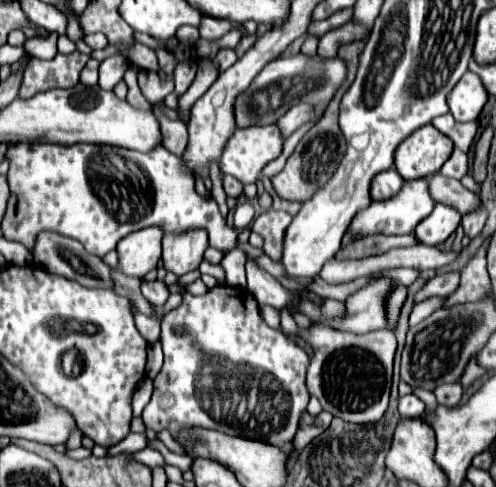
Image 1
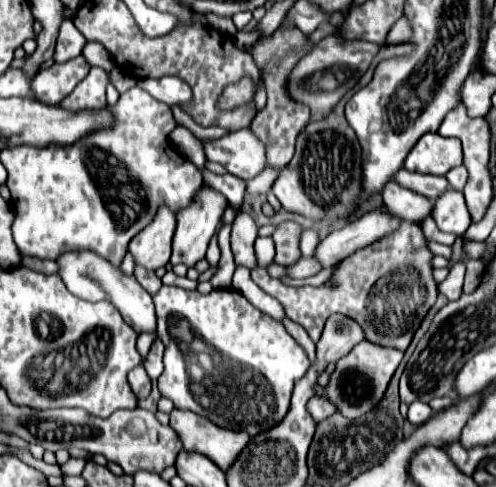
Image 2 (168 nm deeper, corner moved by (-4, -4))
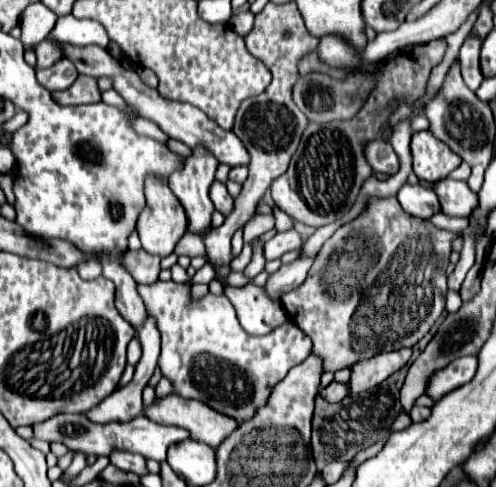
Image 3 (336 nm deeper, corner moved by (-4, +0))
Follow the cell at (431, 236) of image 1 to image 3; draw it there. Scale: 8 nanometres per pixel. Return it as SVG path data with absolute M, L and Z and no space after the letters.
M446 177L434 183L432 189L440 199L442 213L448 217L470 217L470 213L478 205L478 197L468 189L466 181L456 181Z

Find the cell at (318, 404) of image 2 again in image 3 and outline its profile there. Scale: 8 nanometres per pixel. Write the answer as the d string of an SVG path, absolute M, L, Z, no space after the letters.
M332 381L328 387L320 391L320 395L324 395L324 399L328 399L330 403L340 403L346 397L346 393L348 393L346 383L336 383L336 381Z

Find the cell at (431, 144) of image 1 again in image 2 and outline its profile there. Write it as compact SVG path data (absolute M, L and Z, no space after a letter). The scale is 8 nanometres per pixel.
M426 133L408 153L404 167L408 171L446 175L450 169L462 165L462 147L458 139L446 139L438 133Z

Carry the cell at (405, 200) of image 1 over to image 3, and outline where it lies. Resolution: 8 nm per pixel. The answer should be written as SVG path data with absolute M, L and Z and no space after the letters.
M316 255L300 257L300 259L292 261L292 263L288 263L288 265L282 265L276 273L270 275L270 279L266 283L268 295L272 299L280 299L282 293L292 291L298 285L302 285L306 275L308 275L308 271L310 271L310 267L312 267L312 263L314 263L314 259L316 259Z

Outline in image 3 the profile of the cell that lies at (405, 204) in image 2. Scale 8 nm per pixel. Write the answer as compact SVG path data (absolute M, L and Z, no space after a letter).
M406 183L398 191L398 201L408 215L414 215L420 219L428 219L440 211L440 203L438 203L436 193L432 189L422 187L422 185Z

